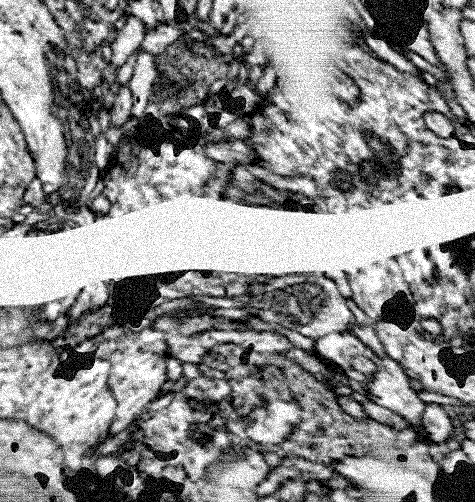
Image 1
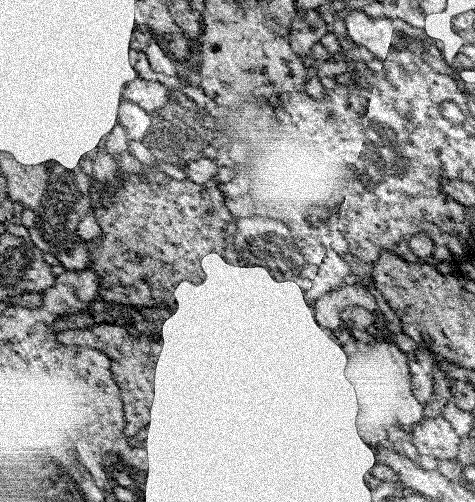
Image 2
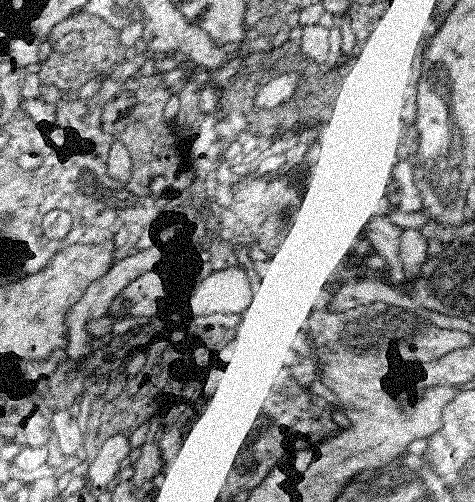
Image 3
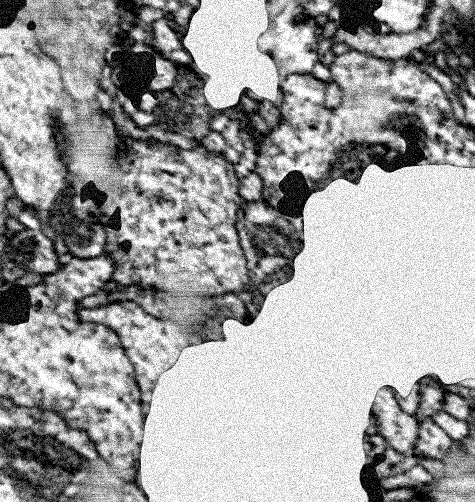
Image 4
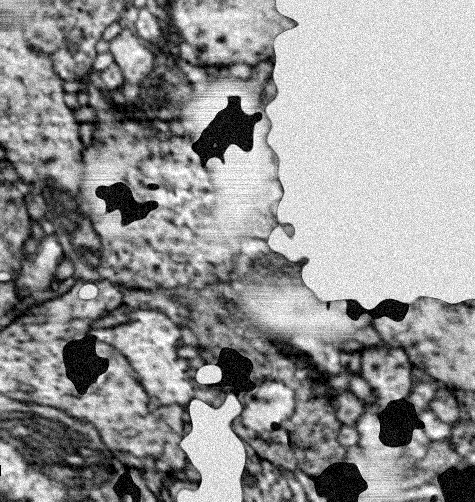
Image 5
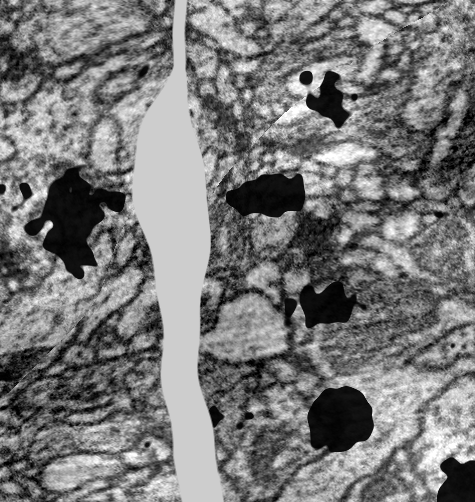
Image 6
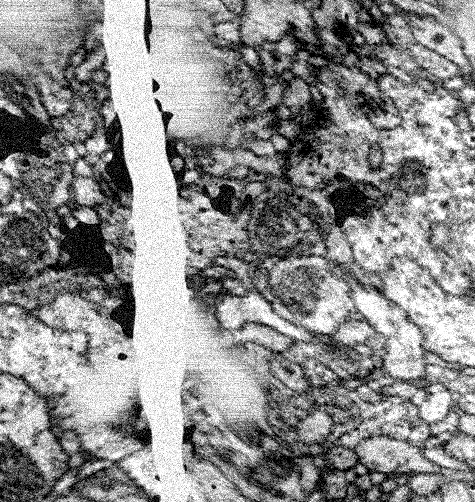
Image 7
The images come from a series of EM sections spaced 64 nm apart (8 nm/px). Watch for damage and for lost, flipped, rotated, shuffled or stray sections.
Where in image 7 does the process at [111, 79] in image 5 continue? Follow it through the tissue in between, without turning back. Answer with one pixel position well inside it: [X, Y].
[96, 147]

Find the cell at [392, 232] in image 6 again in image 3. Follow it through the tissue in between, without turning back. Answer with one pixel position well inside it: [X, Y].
[413, 250]

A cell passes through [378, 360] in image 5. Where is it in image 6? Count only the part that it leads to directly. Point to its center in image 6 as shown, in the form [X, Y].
[1, 445]

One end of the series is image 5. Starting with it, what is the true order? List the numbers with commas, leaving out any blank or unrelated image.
5, 4, 2, 1, 7, 3, 6

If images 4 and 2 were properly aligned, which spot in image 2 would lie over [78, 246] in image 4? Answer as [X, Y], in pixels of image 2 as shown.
[68, 263]

